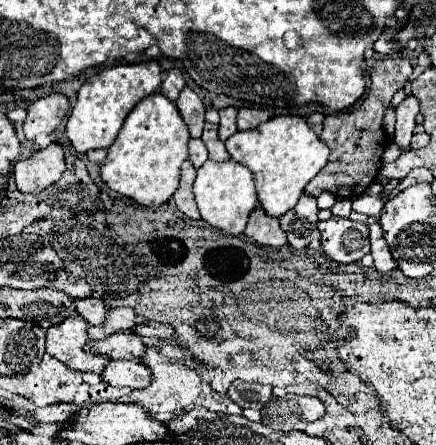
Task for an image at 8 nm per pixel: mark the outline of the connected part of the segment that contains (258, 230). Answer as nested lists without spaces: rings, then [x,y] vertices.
[[[257,205],[251,215],[249,215],[249,223],[245,229],[245,235],[251,237],[253,241],[261,243],[261,245],[275,245],[275,247],[283,247],[287,243],[287,235],[283,233],[279,219],[277,217],[267,217],[263,213],[263,207]]]

